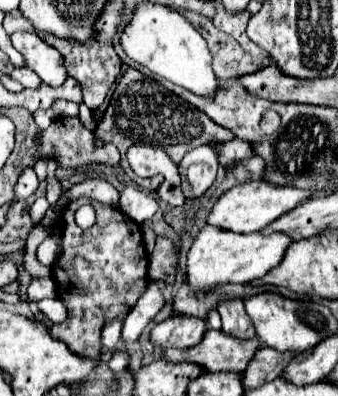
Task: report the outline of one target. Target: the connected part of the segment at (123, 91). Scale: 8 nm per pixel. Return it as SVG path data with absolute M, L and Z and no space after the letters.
M128 68L120 82L116 84L116 90L110 98L110 104L104 112L104 118L96 126L96 136L104 144L114 144L122 154L122 170L132 178L140 188L152 190L150 178L136 178L132 168L126 162L126 150L132 144L146 144L154 148L162 148L174 164L180 164L186 152L200 146L200 140L230 140L230 134L214 134L212 120L204 114L198 114L196 108L184 106L182 98L176 98L170 90L166 90L162 84L154 82L152 78L140 74L134 68Z

